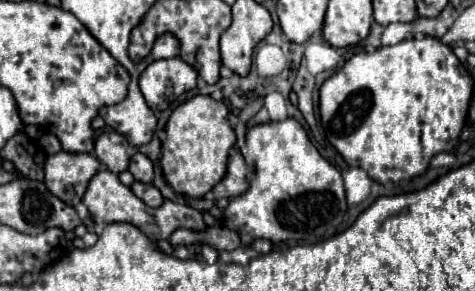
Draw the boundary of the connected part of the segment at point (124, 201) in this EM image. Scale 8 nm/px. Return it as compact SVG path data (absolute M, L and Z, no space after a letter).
M100 170L88 184L88 190L82 198L82 202L86 204L92 220L96 224L104 222L128 222L132 226L136 226L140 232L144 232L152 242L156 240L168 240L170 234L178 228L186 228L186 230L194 230L194 232L202 232L206 230L206 224L202 220L202 214L186 204L176 204L172 200L164 200L162 206L158 208L150 208L144 202L140 202L140 198L136 198L132 194L132 190L128 186L124 186L116 174L112 174L110 170Z

